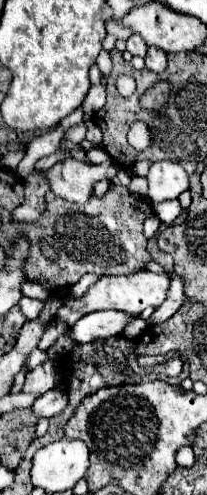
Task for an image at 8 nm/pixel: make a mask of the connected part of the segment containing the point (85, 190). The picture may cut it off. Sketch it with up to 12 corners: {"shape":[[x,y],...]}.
{"shape":[[74,159],[46,171],[54,195],[86,203],[94,183],[112,179],[119,165]]}

